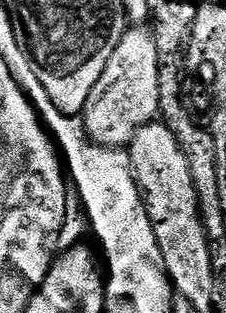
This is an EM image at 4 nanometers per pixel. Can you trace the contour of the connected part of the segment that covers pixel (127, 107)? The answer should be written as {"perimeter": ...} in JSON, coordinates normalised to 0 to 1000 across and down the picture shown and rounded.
{"perimeter":[[[642,80],[575,83],[544,105],[473,220],[456,220],[367,358],[398,444],[442,470],[566,473],[624,406],[681,390],[704,367],[704,169],[695,121]]]}

